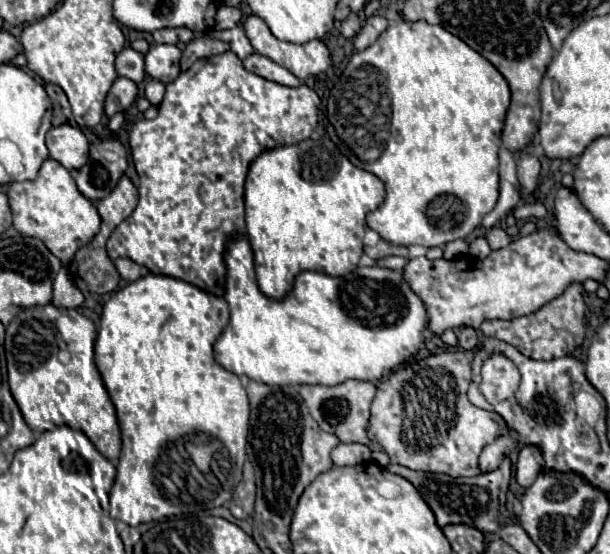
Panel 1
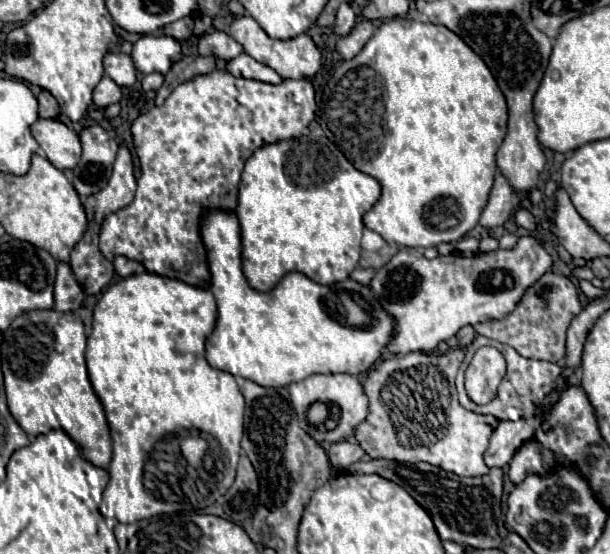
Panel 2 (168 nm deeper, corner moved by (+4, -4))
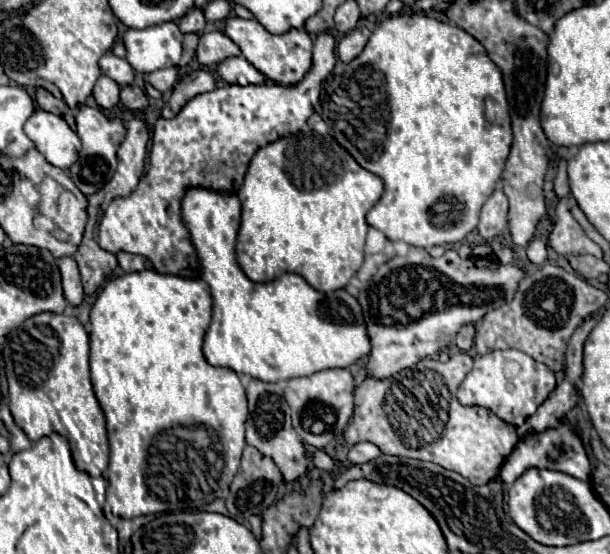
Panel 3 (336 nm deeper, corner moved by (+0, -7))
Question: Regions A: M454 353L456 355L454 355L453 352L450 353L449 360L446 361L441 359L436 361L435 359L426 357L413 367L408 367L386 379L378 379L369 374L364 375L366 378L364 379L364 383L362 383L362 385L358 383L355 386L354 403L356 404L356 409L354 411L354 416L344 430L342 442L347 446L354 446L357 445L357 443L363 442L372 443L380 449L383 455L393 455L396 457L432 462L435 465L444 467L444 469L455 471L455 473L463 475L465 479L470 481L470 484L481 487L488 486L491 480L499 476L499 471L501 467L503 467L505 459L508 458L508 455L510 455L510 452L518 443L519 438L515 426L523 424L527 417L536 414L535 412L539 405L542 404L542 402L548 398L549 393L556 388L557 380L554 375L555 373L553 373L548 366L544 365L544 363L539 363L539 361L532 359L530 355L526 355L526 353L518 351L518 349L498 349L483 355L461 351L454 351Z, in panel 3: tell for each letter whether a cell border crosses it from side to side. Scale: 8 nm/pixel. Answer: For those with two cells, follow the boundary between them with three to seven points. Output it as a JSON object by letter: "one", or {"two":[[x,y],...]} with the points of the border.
{"A":{"two":[[472,353],[471,369],[457,386],[455,397],[465,405],[488,408],[514,426]]}}

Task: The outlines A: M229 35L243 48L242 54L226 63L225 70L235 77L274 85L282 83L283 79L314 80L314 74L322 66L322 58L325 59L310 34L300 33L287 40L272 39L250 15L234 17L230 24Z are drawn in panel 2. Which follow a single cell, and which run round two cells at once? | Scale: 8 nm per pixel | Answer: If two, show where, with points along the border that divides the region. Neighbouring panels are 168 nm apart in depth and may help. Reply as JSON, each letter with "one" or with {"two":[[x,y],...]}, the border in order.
{"A":{"two":[[243,53],[247,53],[261,63],[268,65],[282,79]]}}

